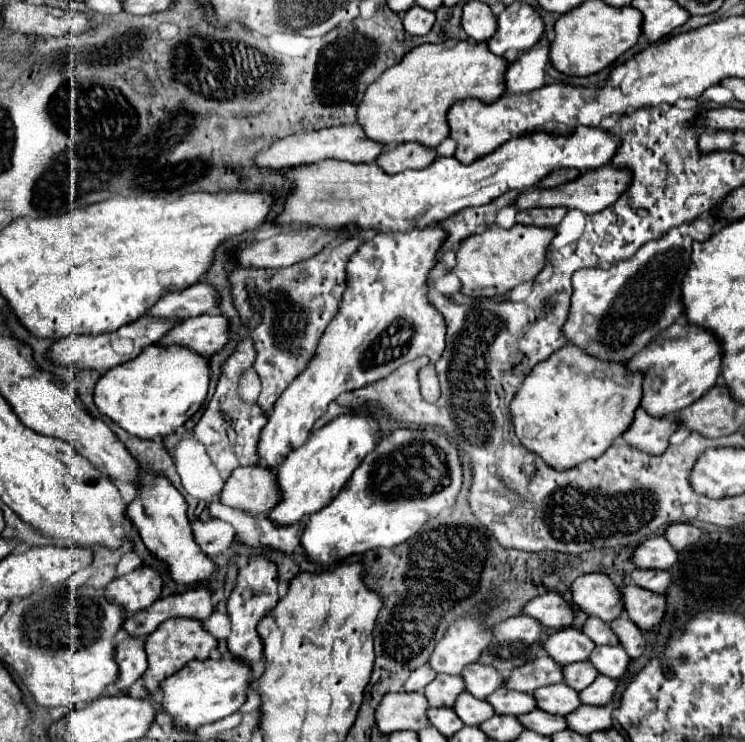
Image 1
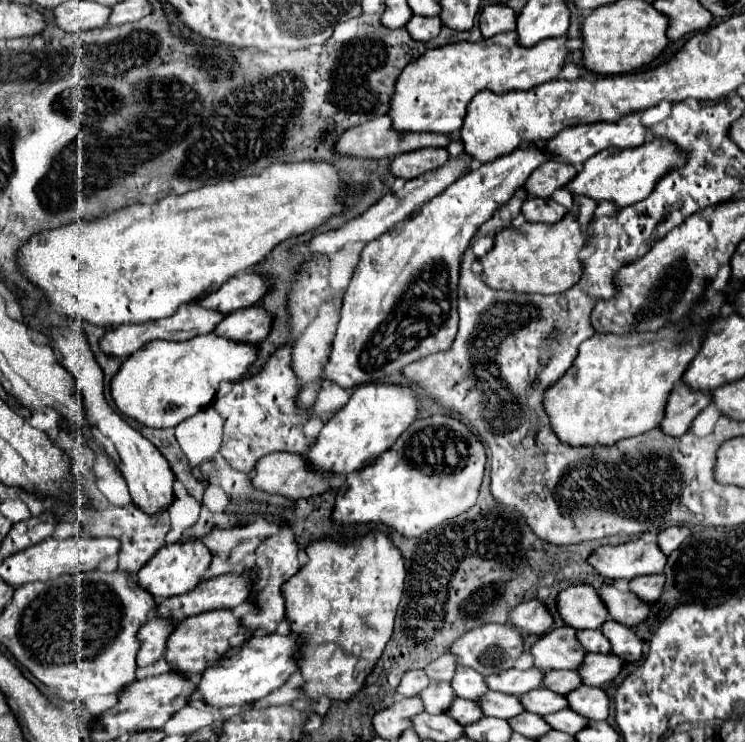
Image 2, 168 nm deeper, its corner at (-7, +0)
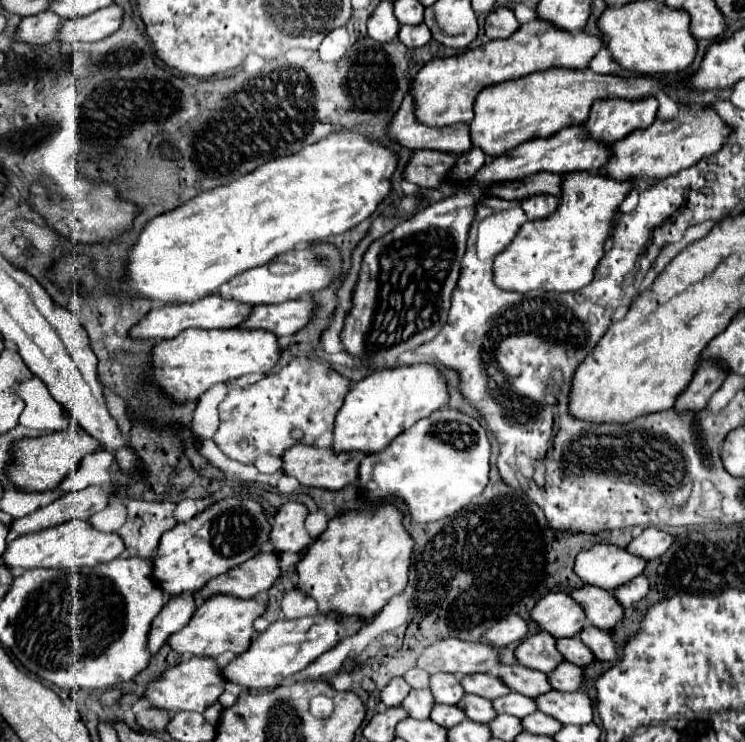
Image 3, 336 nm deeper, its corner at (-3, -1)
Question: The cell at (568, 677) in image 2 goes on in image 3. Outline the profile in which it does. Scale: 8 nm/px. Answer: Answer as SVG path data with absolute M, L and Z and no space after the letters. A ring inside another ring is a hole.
M503 664L501 670L499 670L499 676L511 690L515 690L519 694L525 694L525 696L531 696L531 698L537 698L537 696L547 694L547 692L553 690L551 684L549 684L547 674L525 668L521 664L515 664L515 666L505 666Z

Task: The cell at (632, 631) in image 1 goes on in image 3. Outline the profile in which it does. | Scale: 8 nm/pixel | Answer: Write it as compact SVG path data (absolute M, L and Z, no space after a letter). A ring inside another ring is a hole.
M585 624L585 628L581 630L581 640L593 650L595 658L601 662L617 662L617 644L613 642L611 634L605 630L599 630L593 624Z

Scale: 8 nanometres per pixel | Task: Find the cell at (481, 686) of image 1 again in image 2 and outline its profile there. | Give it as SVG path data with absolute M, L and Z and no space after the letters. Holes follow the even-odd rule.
M457 667L457 673L453 675L453 679L449 683L451 683L455 695L461 699L473 699L475 701L485 691L489 691L485 685L485 679L469 667Z

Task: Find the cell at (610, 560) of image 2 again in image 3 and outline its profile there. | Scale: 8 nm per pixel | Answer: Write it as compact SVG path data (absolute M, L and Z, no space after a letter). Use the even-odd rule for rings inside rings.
M595 544L589 550L577 554L575 574L591 586L615 590L635 576L643 574L647 560L629 554L625 548L615 544Z

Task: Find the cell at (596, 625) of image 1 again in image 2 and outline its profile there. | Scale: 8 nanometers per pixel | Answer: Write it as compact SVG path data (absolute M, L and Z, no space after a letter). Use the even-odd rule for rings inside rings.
M599 629L577 631L577 641L583 645L583 649L587 653L609 653L609 649L611 649L609 641L603 637L603 633Z

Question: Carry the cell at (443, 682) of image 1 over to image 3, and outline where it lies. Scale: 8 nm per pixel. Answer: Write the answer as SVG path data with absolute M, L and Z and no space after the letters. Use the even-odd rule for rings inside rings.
M429 688L425 690L411 690L409 696L405 698L405 702L401 702L405 706L405 710L409 710L409 716L417 718L417 720L425 720L431 714L431 708L435 706L433 694Z

